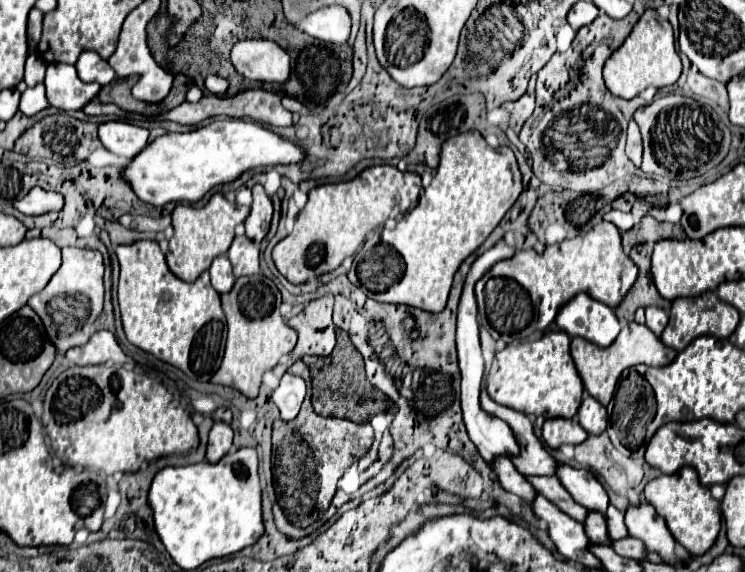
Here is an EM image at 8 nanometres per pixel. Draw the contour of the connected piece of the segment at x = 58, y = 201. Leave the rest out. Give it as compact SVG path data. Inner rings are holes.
M33 188L25 198L15 202L15 208L27 216L41 216L47 212L59 212L63 208L63 196L53 190Z

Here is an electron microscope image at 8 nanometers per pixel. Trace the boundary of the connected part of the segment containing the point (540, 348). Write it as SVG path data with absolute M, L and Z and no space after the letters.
M553 330L543 334L543 338L525 344L507 344L501 352L495 354L491 370L487 374L487 392L489 396L503 404L519 410L527 416L543 418L573 418L581 404L583 384L573 366L569 354L571 338Z

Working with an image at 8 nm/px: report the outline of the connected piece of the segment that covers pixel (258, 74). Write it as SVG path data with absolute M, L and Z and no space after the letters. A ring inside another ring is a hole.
M239 40L231 48L231 62L249 80L285 82L291 72L289 54L271 40Z

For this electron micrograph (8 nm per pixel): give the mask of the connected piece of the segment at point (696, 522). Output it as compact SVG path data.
M685 466L685 468L681 468L679 472L675 472L671 476L663 474L663 476L653 478L645 486L643 494L645 494L645 500L657 510L657 514L661 518L665 518L667 528L671 530L673 538L689 554L701 556L701 554L705 554L713 546L713 542L715 542L715 538L719 534L719 528L721 528L719 502L711 498L709 488L705 488L699 482L699 478L697 478L695 470L691 470L691 466Z

